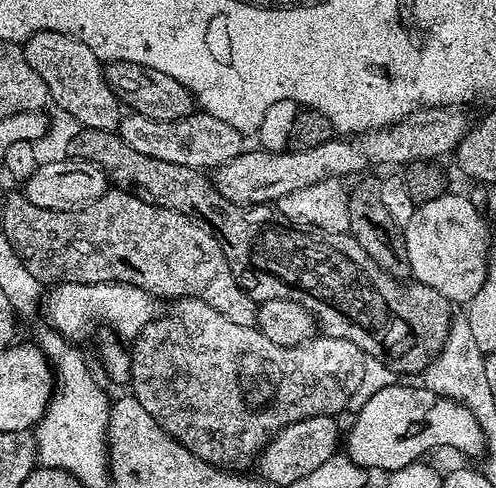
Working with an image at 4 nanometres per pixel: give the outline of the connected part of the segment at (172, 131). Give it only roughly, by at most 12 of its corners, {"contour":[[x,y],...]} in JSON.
{"contour":[[203,110],[172,121],[130,112],[136,152],[201,170],[242,154],[245,135]]}

